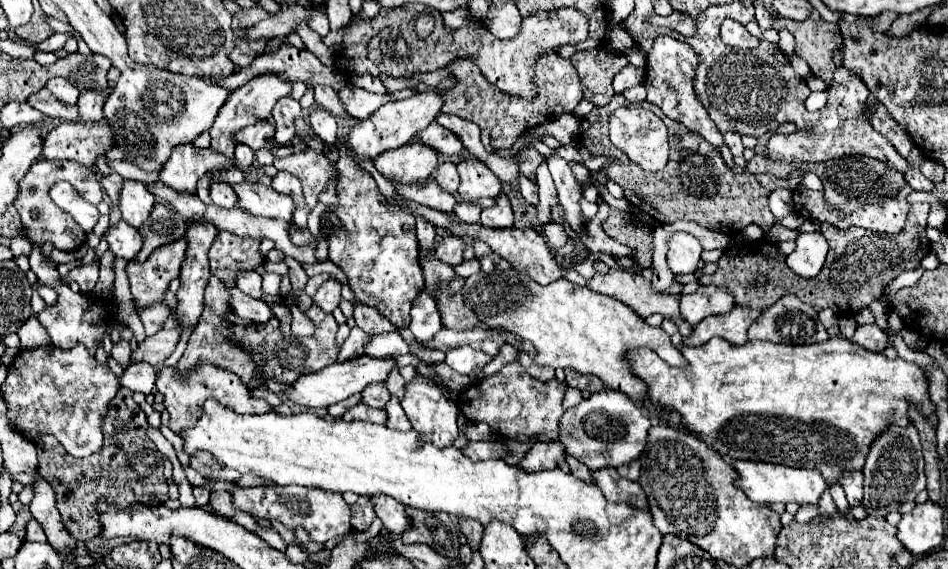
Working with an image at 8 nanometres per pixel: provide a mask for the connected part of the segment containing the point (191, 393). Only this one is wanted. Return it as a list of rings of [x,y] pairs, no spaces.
[[[199,362],[197,368],[189,376],[181,376],[175,366],[163,366],[157,374],[157,384],[155,386],[165,396],[163,404],[165,404],[165,410],[169,412],[169,416],[171,416],[169,418],[169,428],[173,432],[195,426],[195,422],[201,416],[203,402],[207,398],[215,398],[217,402],[221,402],[225,406],[231,406],[237,414],[265,414],[265,412],[271,412],[271,406],[265,400],[249,396],[247,386],[239,380],[237,374],[227,372],[227,370],[217,368],[213,364],[207,364],[207,362]]]

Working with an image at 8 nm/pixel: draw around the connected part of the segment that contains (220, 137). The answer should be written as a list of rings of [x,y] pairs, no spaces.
[[[267,72],[267,74],[259,74],[253,80],[249,80],[245,86],[237,88],[229,100],[223,104],[223,108],[219,110],[209,134],[211,134],[211,148],[225,154],[225,156],[233,156],[233,150],[237,146],[237,142],[233,140],[233,134],[249,124],[255,124],[259,118],[271,116],[271,110],[275,106],[275,102],[283,96],[291,94],[291,82],[289,80],[281,80],[277,74]]]

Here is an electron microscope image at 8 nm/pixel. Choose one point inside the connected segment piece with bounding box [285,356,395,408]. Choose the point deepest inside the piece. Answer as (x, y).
(330, 385)

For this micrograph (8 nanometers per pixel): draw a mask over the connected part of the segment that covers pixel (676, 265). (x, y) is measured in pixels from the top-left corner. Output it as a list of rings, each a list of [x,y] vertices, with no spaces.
[[[673,232],[669,238],[667,264],[673,274],[697,272],[697,262],[701,260],[701,244],[695,236],[687,232]]]

